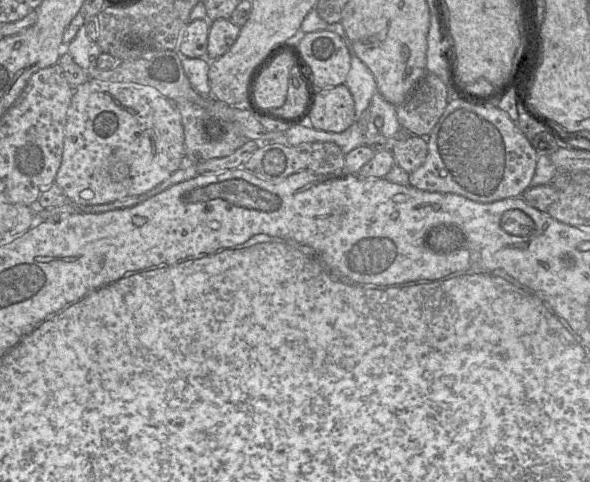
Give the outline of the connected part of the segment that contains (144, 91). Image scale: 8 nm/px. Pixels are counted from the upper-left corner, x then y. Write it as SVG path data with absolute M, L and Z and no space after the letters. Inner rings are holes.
M89 79L73 92L67 111L61 165L55 183L76 207L126 200L148 192L186 164L184 129L177 106L156 89L137 83Z

